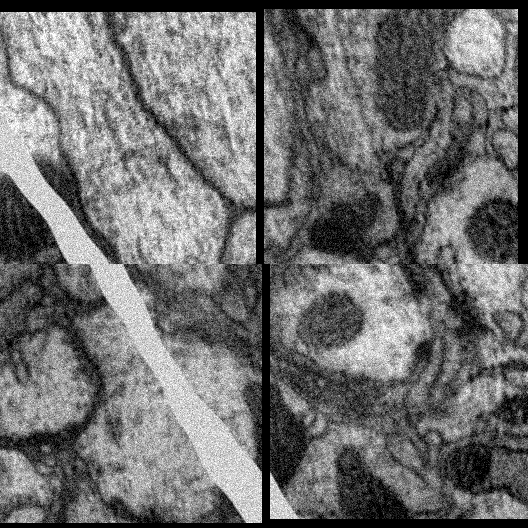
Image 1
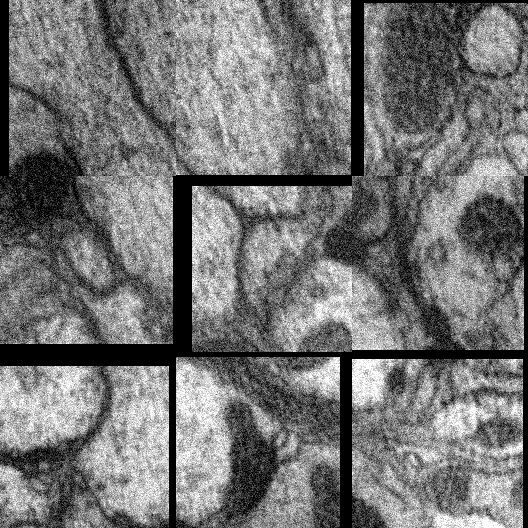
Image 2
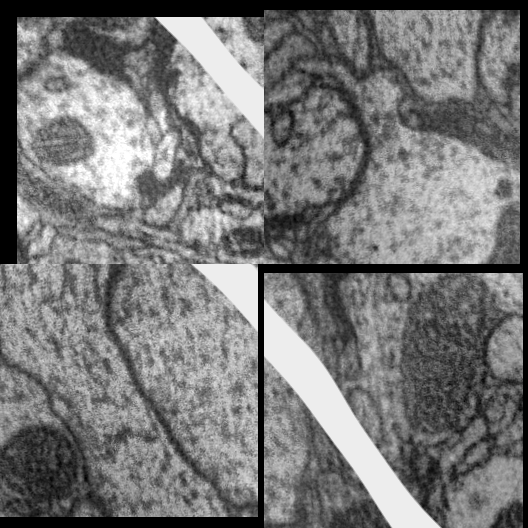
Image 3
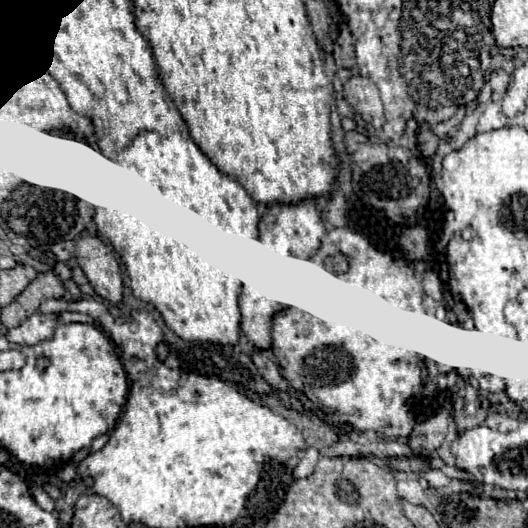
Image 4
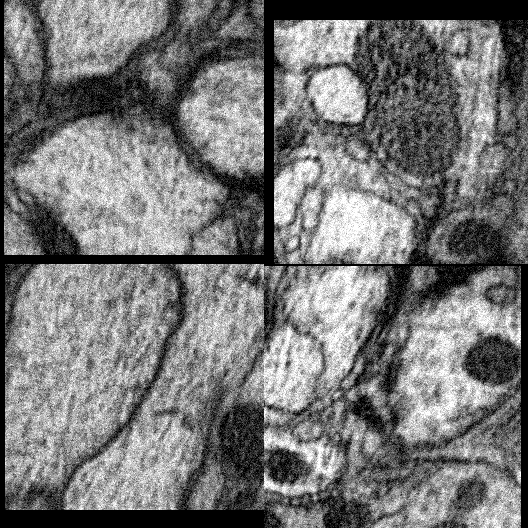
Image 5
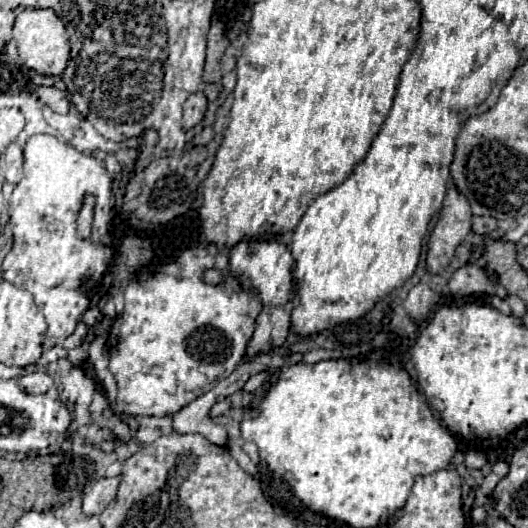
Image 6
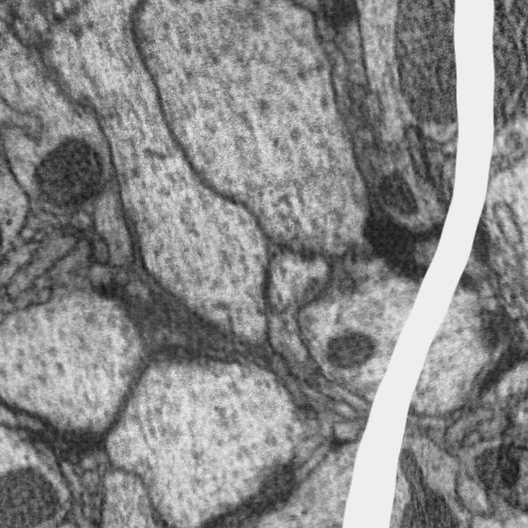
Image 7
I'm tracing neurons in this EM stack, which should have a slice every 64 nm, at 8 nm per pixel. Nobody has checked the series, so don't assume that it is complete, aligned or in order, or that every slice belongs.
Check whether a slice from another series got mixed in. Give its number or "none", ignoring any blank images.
none

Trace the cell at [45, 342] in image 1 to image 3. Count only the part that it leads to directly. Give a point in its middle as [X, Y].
[319, 164]

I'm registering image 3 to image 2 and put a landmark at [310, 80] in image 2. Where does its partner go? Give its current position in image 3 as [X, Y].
[345, 376]

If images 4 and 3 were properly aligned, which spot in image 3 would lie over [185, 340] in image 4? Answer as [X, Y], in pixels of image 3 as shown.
[427, 102]

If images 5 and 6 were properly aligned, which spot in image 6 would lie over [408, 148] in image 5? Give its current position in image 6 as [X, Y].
[110, 98]

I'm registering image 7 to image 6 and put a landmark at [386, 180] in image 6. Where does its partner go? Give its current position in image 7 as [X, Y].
[172, 188]

